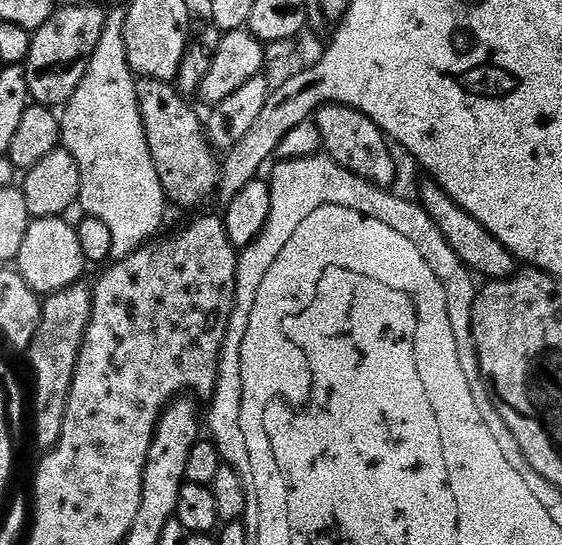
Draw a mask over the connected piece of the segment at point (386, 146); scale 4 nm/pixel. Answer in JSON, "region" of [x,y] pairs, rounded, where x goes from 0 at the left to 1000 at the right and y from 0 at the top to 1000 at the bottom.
{"region":[[[578,189],[557,213],[557,228],[575,253],[573,275],[600,303],[621,317],[657,332],[667,343],[701,345],[703,284],[698,264],[681,240],[649,207],[607,189]]]}

